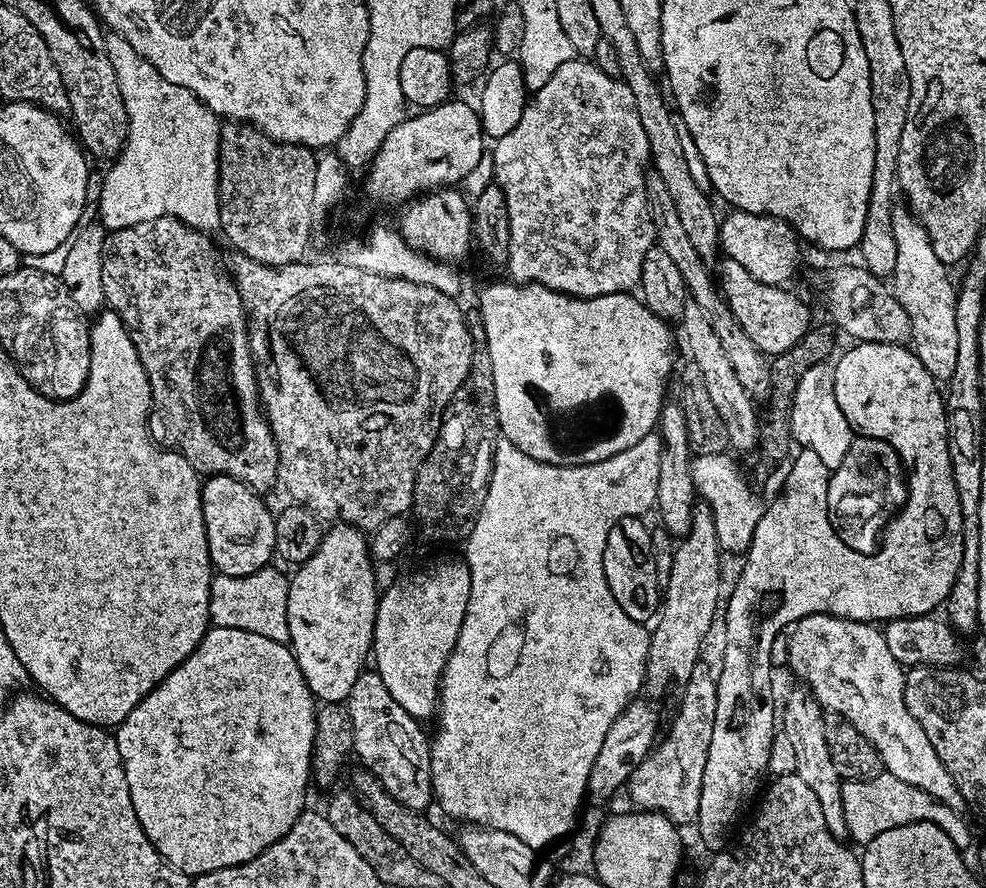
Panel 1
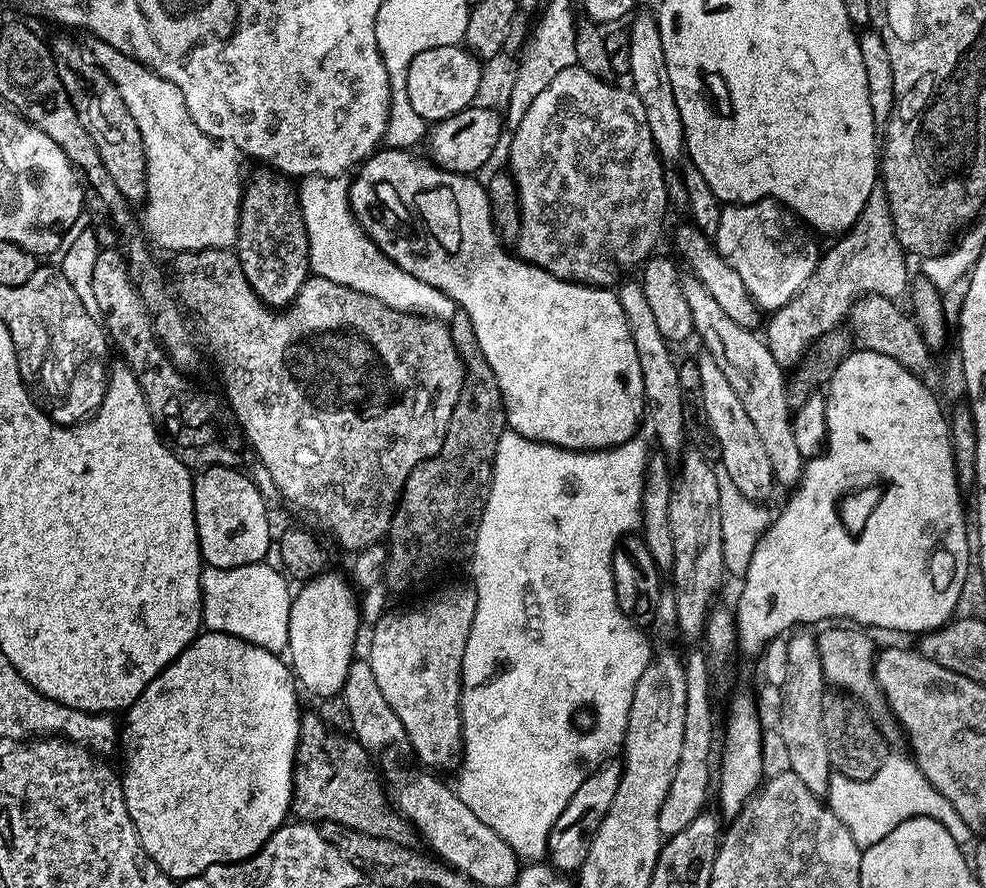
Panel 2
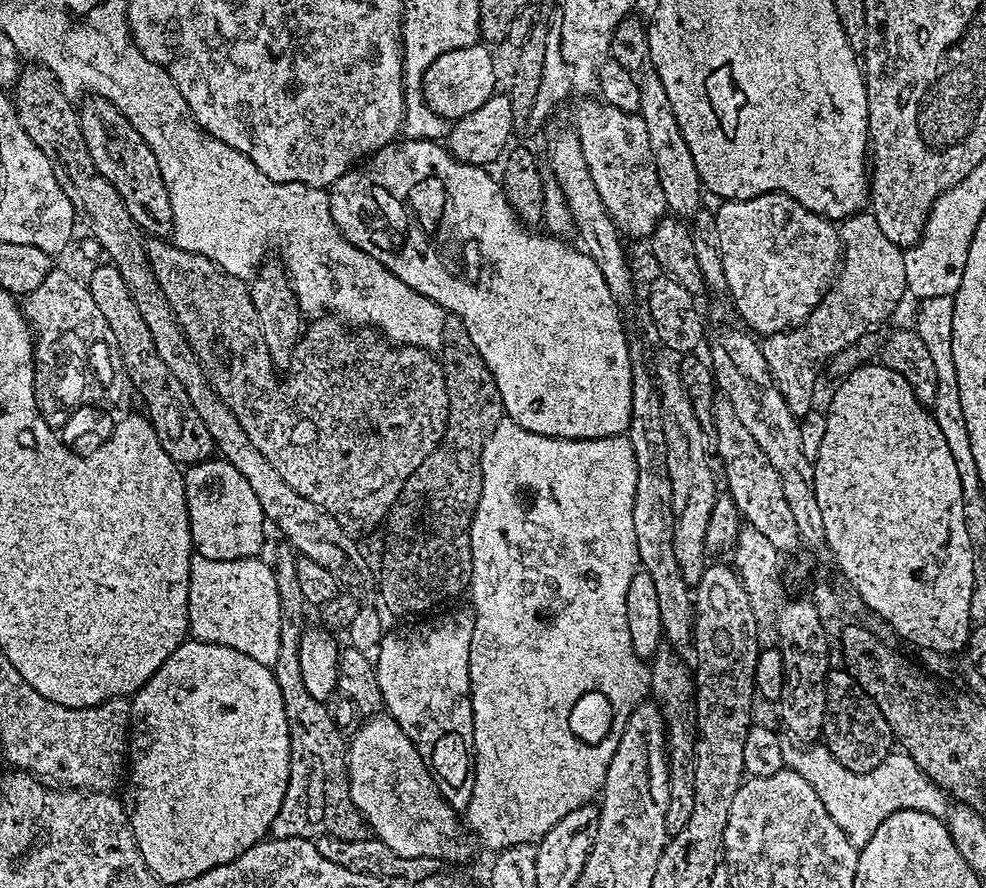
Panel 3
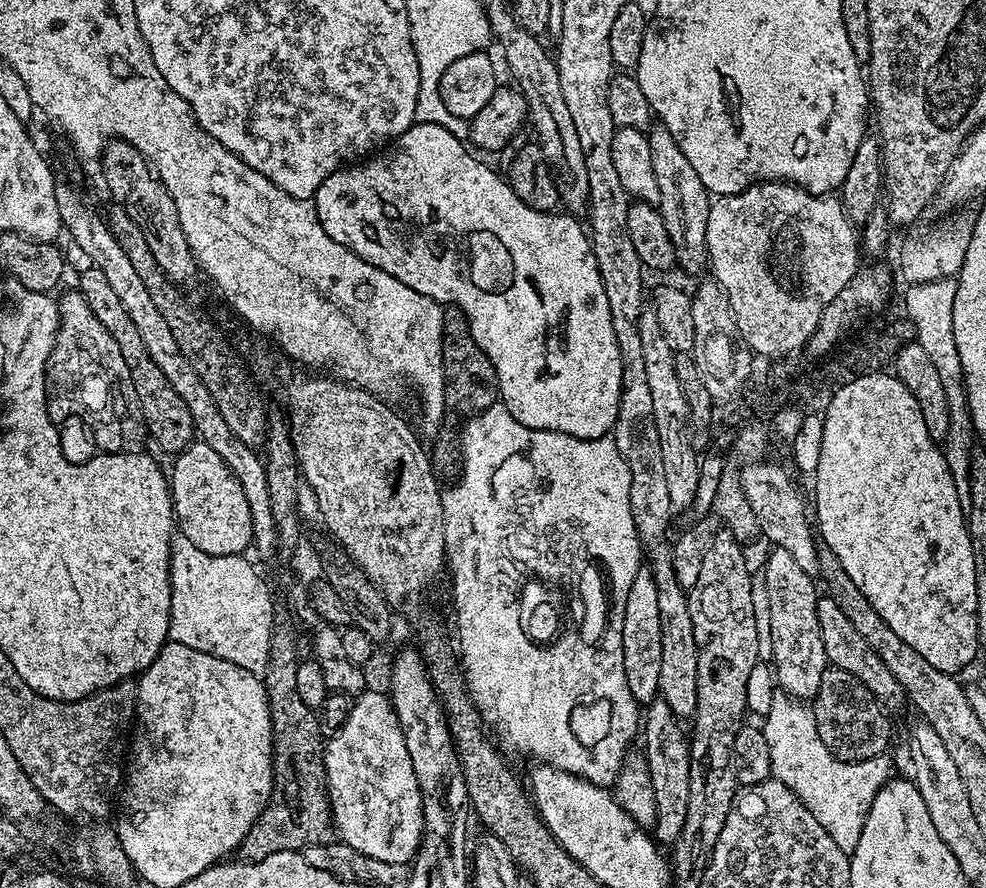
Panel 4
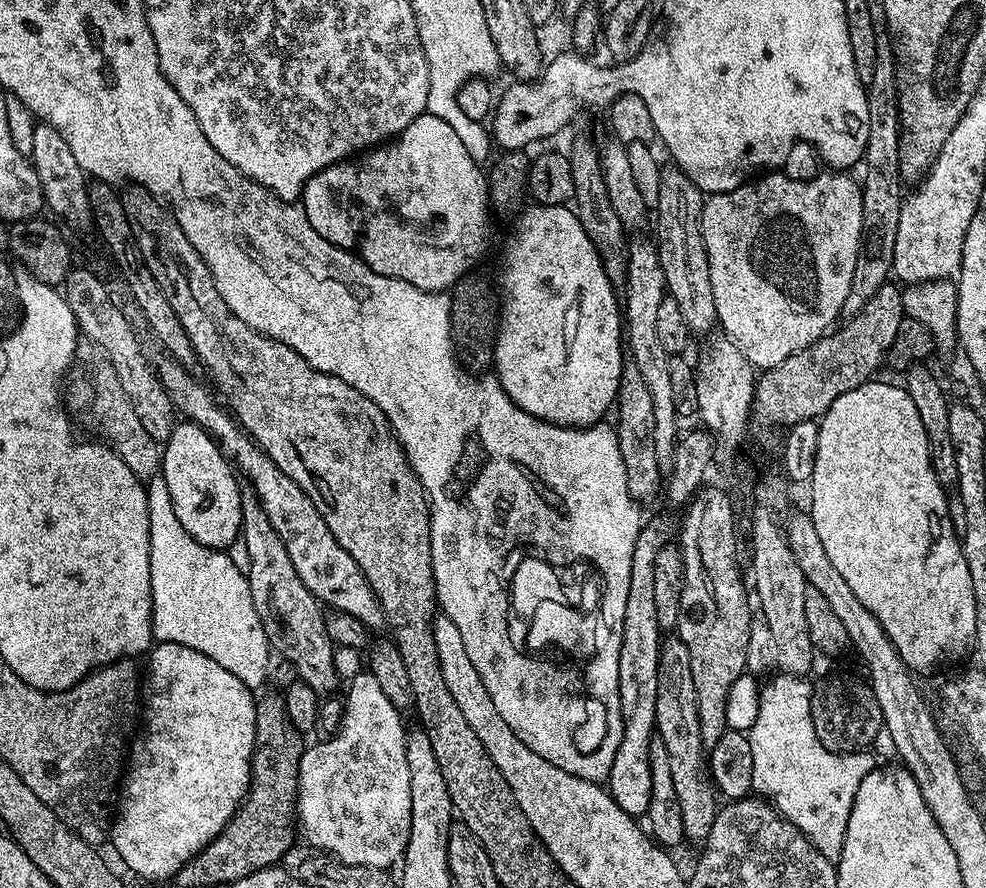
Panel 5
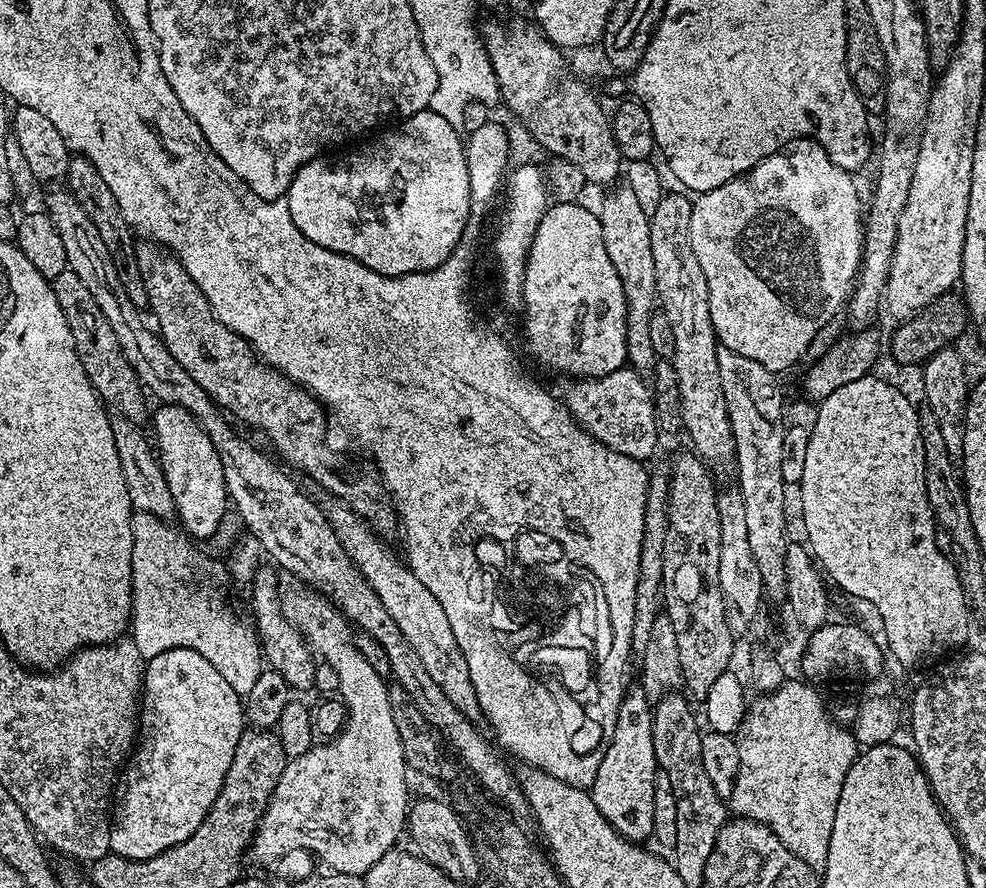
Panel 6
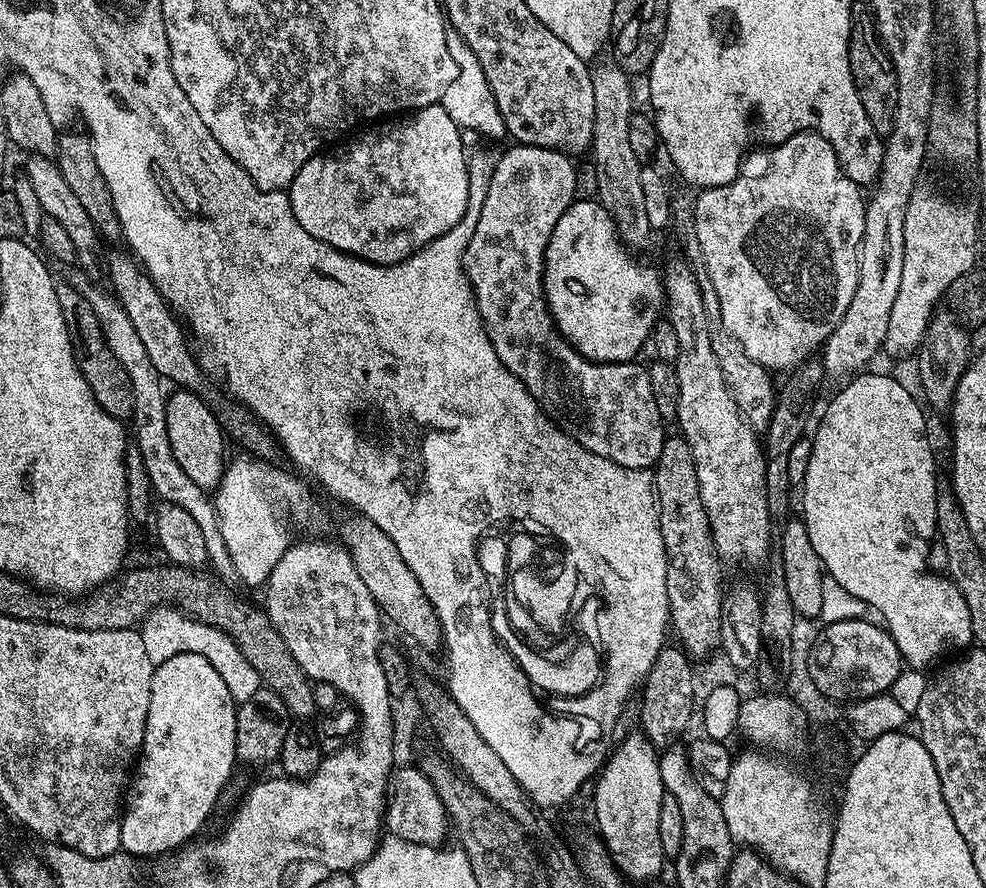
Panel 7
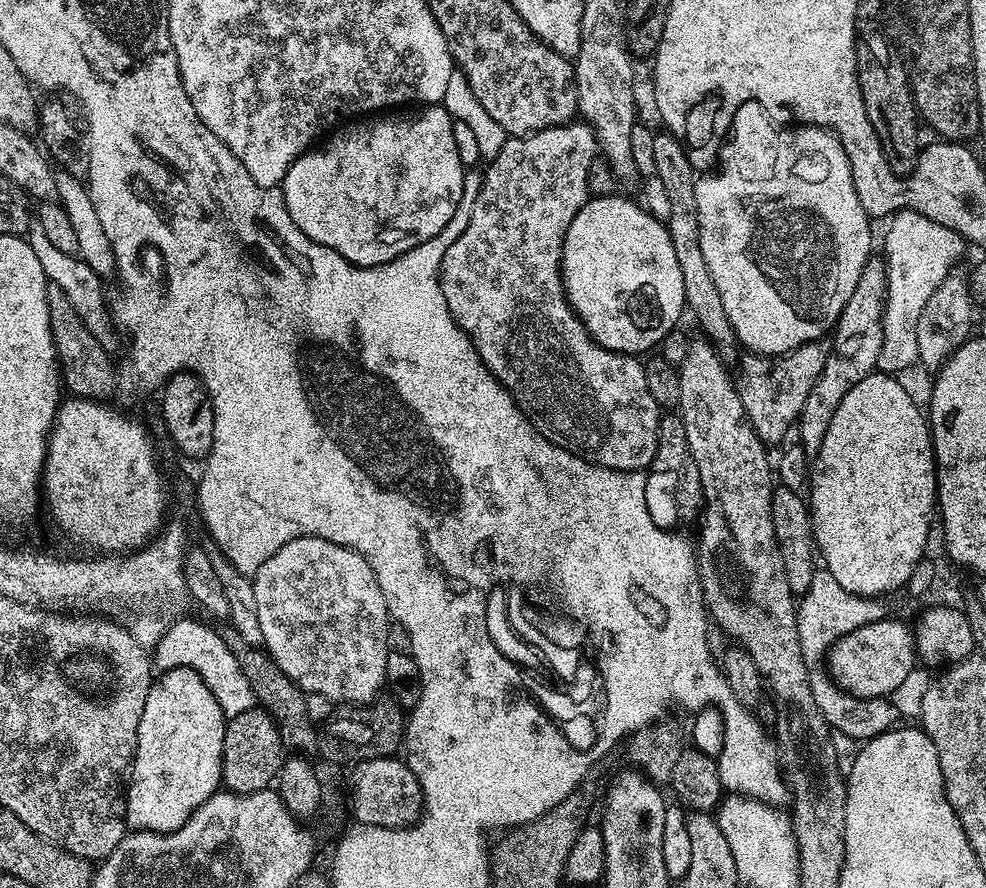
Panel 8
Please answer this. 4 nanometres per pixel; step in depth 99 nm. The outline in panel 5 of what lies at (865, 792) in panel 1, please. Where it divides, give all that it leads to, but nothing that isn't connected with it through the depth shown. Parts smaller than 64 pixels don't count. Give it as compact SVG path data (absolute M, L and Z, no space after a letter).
M776 674L772 678L768 685L765 683L760 688L758 718L751 731L747 733L754 754L753 789L761 797L769 798L784 819L790 821L799 832L804 833L828 860L839 861L858 788L862 786L862 780L878 766L877 753L872 750L861 750L841 754L822 746L812 721L813 685L807 684L804 676Z

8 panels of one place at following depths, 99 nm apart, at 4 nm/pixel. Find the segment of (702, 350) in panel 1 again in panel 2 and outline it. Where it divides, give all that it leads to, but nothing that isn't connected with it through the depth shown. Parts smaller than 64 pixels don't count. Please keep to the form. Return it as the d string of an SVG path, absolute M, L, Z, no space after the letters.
M701 354L700 357L695 357L694 363L700 375L698 403L707 426L712 431L712 437L716 440L719 467L724 468L726 474L730 474L730 482L734 482L734 486L738 486L738 490L742 490L746 498L757 502L767 501L767 496L771 494L772 488L774 489L769 455L766 454L741 399L734 394L729 379L722 374L717 362L709 355Z

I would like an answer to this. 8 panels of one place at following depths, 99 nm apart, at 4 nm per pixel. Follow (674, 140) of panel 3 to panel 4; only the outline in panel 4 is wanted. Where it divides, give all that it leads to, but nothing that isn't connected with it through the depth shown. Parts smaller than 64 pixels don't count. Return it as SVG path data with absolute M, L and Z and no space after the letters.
M652 126L648 128L646 135L650 142L650 162L654 165L654 178L658 181L660 217L676 251L679 271L696 276L703 268L705 271L710 264L706 242L710 194L706 186L702 186L702 178L698 178L694 166L690 166L686 154L678 150L678 142L674 142L674 134L670 134L670 130L663 126Z

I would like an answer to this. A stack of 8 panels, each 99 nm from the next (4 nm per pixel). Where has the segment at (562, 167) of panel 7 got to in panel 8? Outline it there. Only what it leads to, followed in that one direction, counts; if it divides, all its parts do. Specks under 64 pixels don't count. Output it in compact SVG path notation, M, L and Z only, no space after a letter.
M587 122L576 123L558 124L551 128L543 128L540 132L529 132L526 136L505 139L500 153L487 165L488 173L483 173L474 210L470 210L470 226L462 230L462 238L458 238L457 242L449 246L442 258L440 285L454 322L472 339L482 362L492 371L497 382L512 393L516 405L522 409L538 432L559 448L565 448L567 452L573 452L575 456L580 456L591 464L601 464L604 468L613 468L619 472L639 472L652 464L658 446L658 426L662 410L656 405L646 386L643 363L635 355L604 348L597 340L592 339L576 311L568 304L568 296L564 293L564 279L560 273L566 230L574 222L574 214L578 214L578 210L582 210L582 206L590 199L588 175L592 172L592 163L598 160L594 130Z

